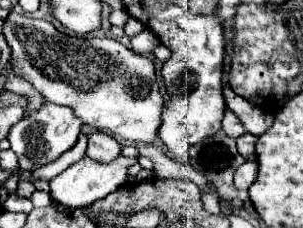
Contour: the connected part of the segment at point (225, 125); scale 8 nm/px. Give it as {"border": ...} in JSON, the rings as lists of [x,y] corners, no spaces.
{"border":[[[231,110],[225,112],[223,122],[221,122],[221,128],[225,130],[225,134],[229,134],[229,136],[233,136],[233,138],[237,138],[237,136],[241,136],[241,134],[245,132],[245,128],[241,126],[241,122],[237,120],[237,116],[235,116]]]}

